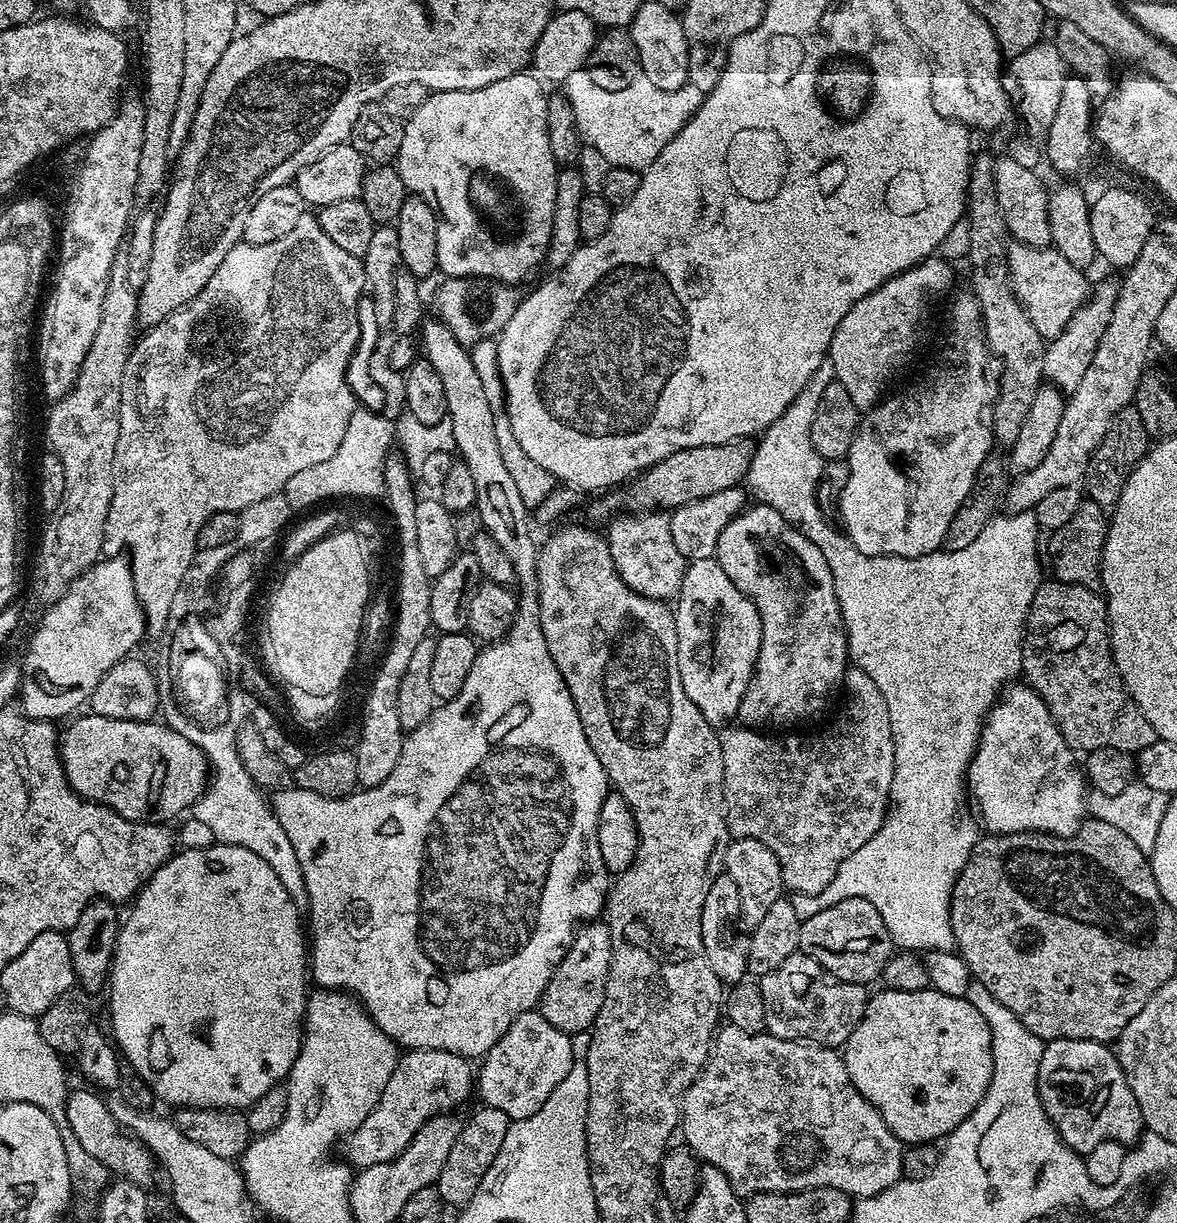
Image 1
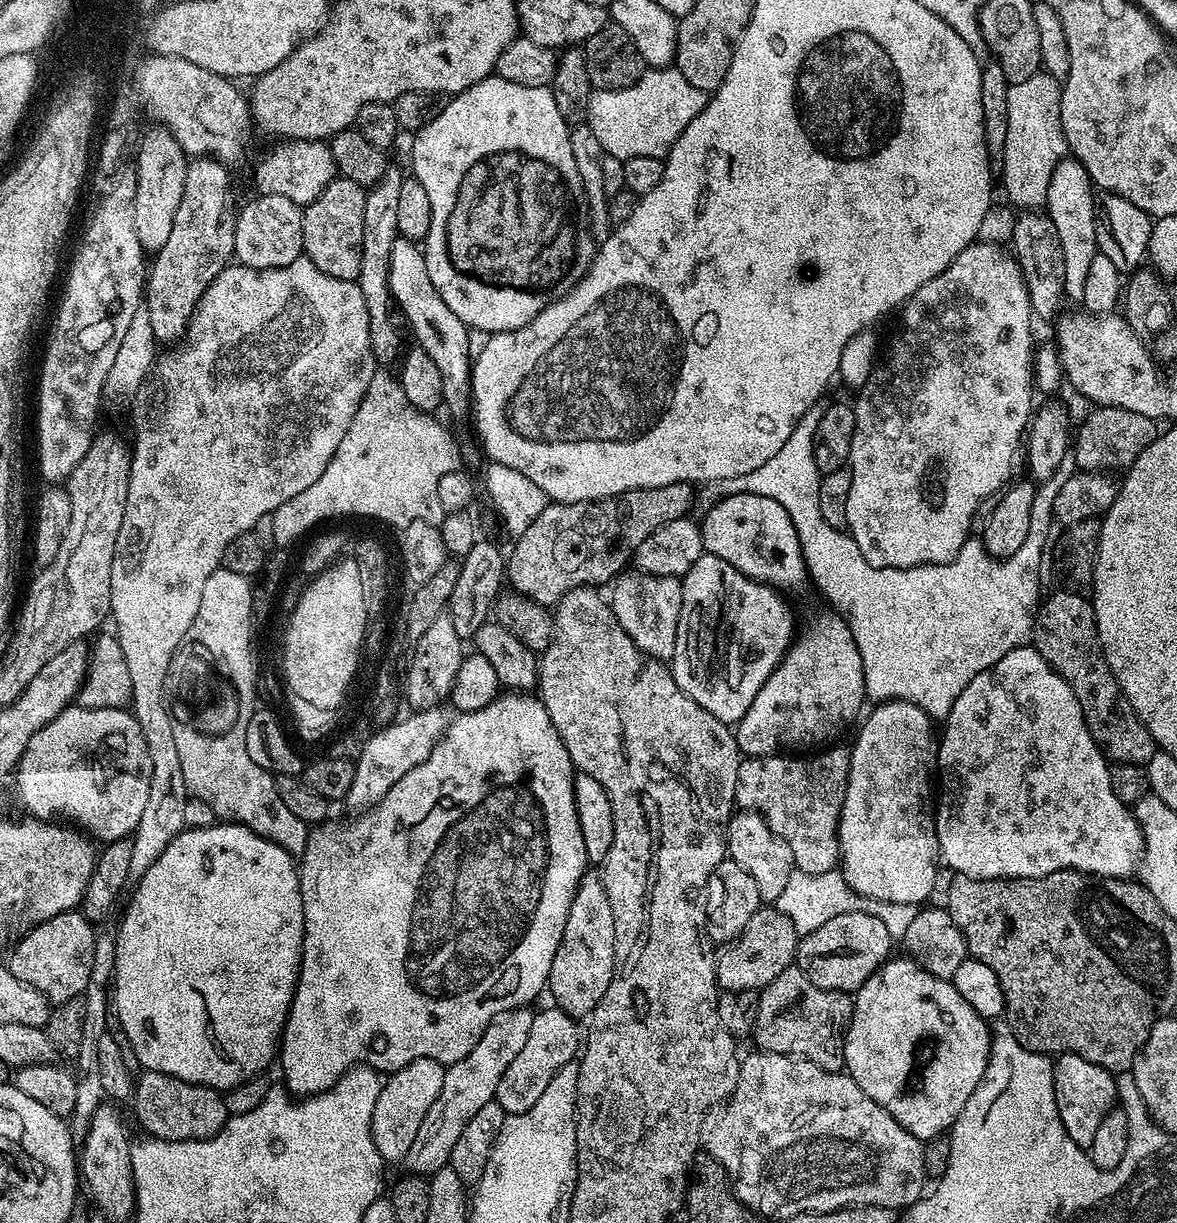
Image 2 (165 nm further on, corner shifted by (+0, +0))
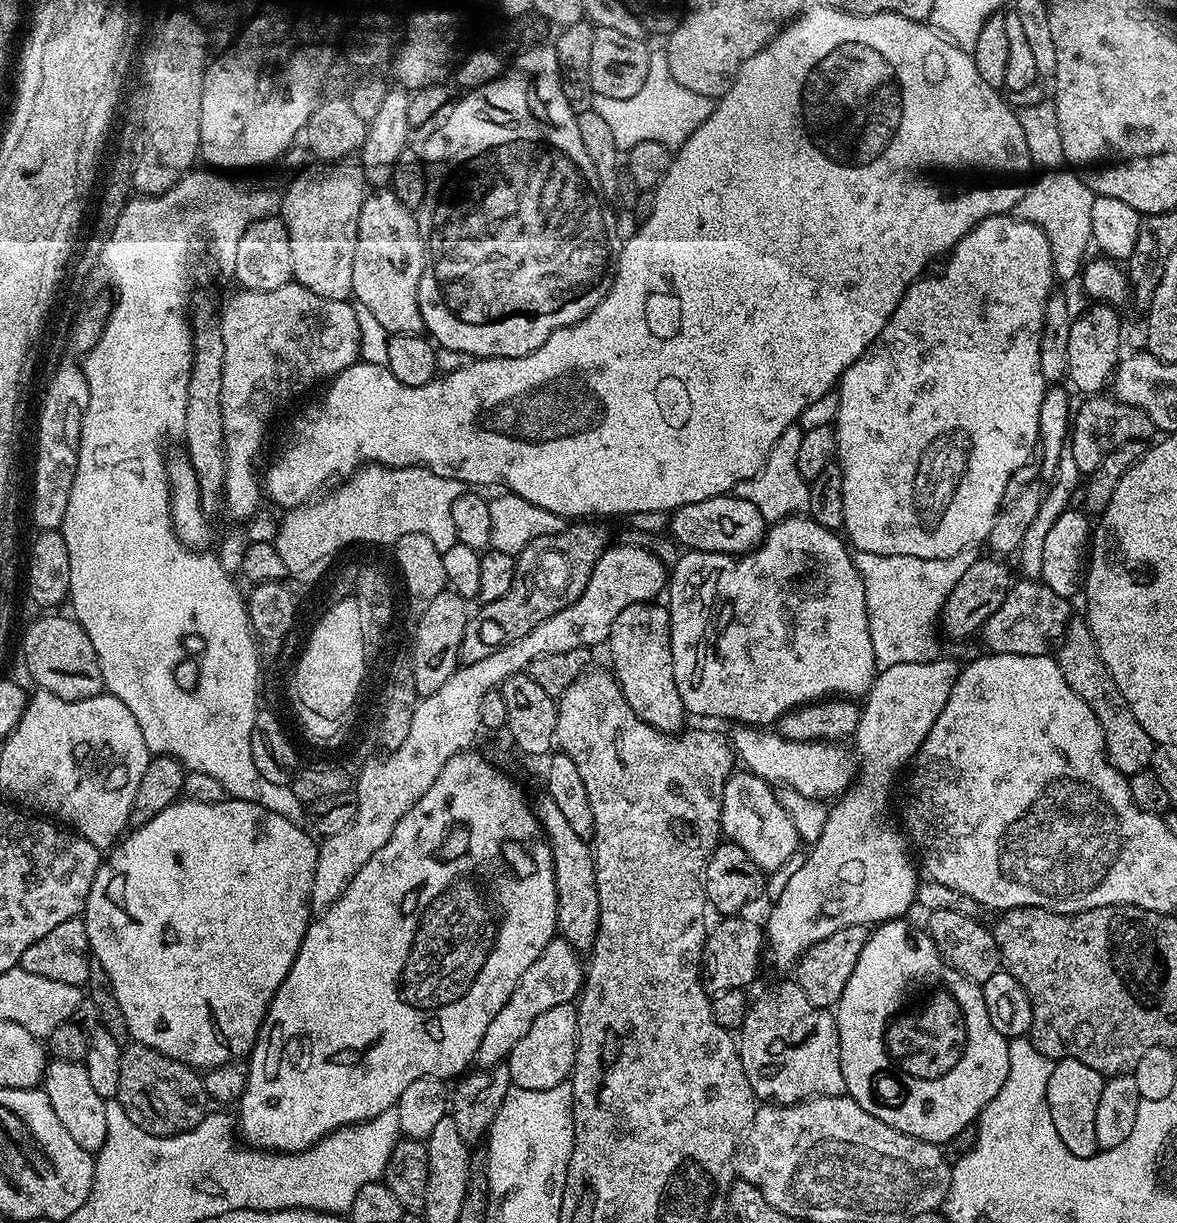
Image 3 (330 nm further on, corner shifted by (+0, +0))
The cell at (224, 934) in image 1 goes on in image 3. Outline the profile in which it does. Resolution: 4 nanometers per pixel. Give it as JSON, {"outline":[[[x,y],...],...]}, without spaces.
{"outline":[[[181,798],[175,804],[166,806],[162,814],[150,818],[150,822],[133,827],[107,853],[94,878],[94,886],[90,886],[82,919],[91,955],[102,962],[110,978],[114,998],[118,998],[118,1006],[122,1006],[128,1035],[135,1043],[150,1046],[163,1056],[189,1064],[197,1070],[234,1064],[252,1055],[252,1047],[256,1044],[270,1002],[278,986],[282,986],[286,974],[290,974],[290,966],[294,966],[294,958],[310,923],[310,901],[318,844],[302,829],[300,824],[290,822],[282,818],[282,814],[274,814],[274,810],[266,810],[254,802],[231,798],[225,798],[222,802],[194,802]]]}

